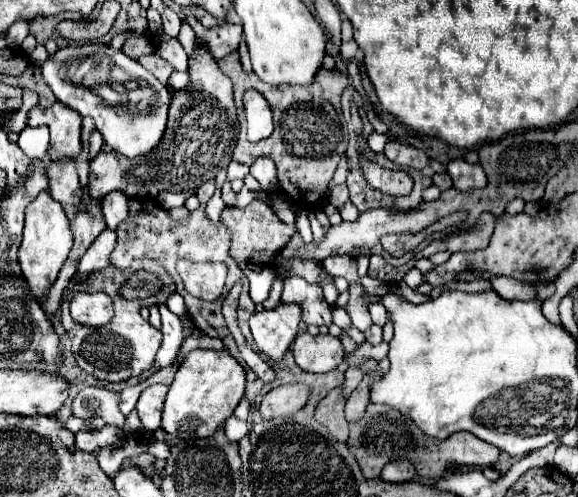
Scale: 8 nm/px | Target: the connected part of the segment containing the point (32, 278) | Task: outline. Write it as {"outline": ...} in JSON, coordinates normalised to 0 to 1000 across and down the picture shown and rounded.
{"outline":[[[73,384],[48,416],[45,416],[45,453],[42,453],[42,481],[31,505],[31,529],[38,541],[38,553],[48,569],[48,581],[55,586],[55,598],[66,610],[76,610],[76,594],[83,594],[90,569],[100,557],[100,545],[107,541],[111,525],[118,521],[125,497],[125,469],[118,461],[118,437],[97,400],[83,384]]]}

